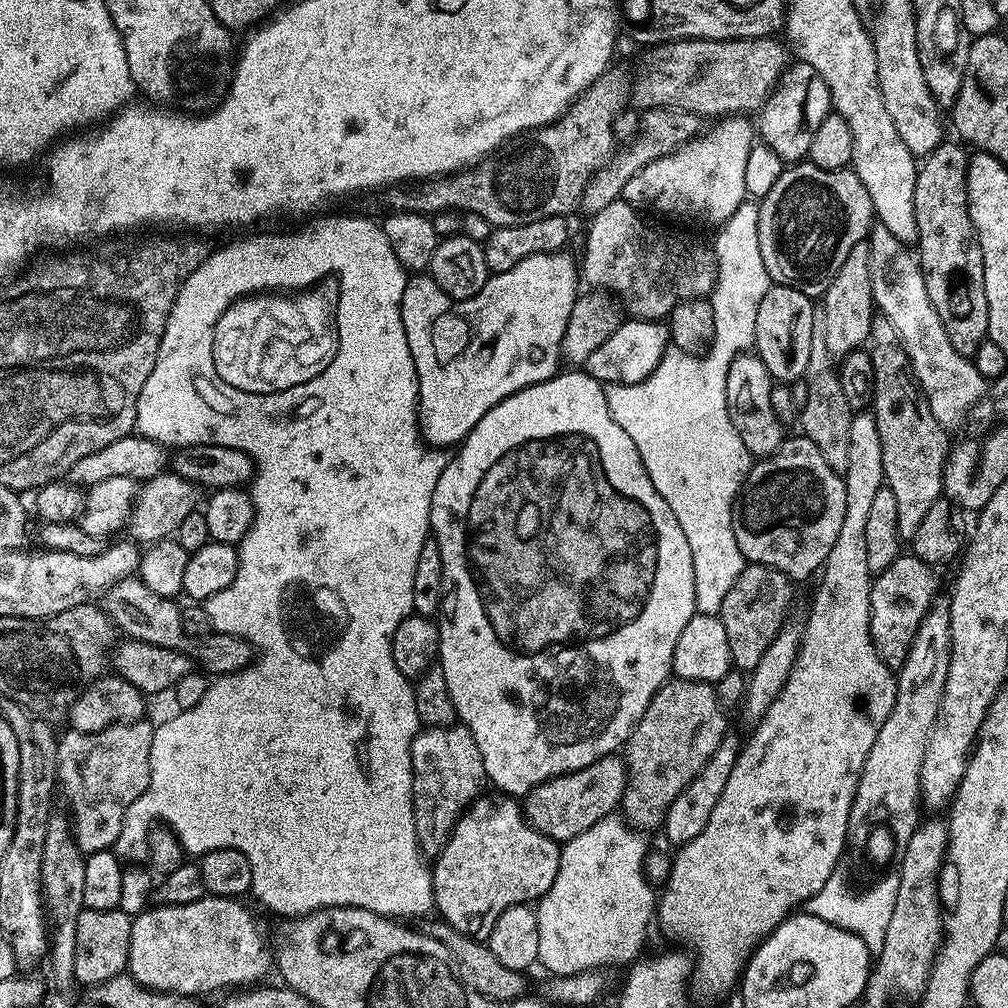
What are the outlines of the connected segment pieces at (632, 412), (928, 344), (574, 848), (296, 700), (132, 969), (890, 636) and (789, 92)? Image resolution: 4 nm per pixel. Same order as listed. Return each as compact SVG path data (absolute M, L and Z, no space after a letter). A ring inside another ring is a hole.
M751 203L740 204L738 210L734 210L734 214L730 214L730 218L725 224L719 225L717 231L720 233L716 236L716 244L714 243L716 284L712 288L712 296L716 297L714 302L716 309L716 339L712 341L711 348L703 355L686 356L682 350L670 346L662 354L654 374L650 374L645 380L637 384L609 384L604 390L606 402L610 406L610 414L614 418L614 422L618 422L618 426L622 426L622 430L626 430L626 434L630 434L630 439L633 440L634 446L638 446L638 454L642 458L642 466L646 466L646 474L650 474L650 482L654 482L654 490L658 490L658 494L662 494L662 498L666 498L666 506L670 506L670 510L674 510L674 518L678 518L678 526L682 526L682 534L686 534L686 542L690 542L690 558L694 562L694 602L696 603L697 611L703 616L719 614L722 610L723 599L726 598L726 594L729 593L731 586L737 581L738 576L742 574L746 565L742 550L738 550L738 542L734 542L732 505L736 503L736 497L740 494L740 487L744 484L749 470L752 469L754 457L748 453L746 446L742 446L742 438L738 438L738 430L734 430L734 422L730 422L730 414L726 406L726 374L730 374L730 362L734 362L736 356L747 353L756 343L754 322L758 322L758 302L762 302L762 298L766 294L766 288L770 284L766 262L762 262L762 250L758 250L758 214L760 209L755 203Z
M912 250L903 252L906 253L897 260L872 260L872 303L879 315L890 318L890 326L898 330L898 338L908 355L908 367L924 393L930 414L938 418L945 430L959 429L967 421L973 406L983 398L986 381L969 357L958 354L958 350L950 346L946 326L942 326L942 318L938 318L938 310L934 310L934 302L930 302L930 294L926 294L926 278L920 269L919 255Z
M613 814L594 822L594 826L590 826L590 830L582 830L582 834L578 834L574 839L563 841L560 849L560 865L558 866L558 874L554 878L554 886L550 886L548 893L540 898L535 911L538 924L539 954L537 961L541 965L544 963L549 968L549 973L557 976L568 976L580 971L590 971L592 968L601 966L617 966L616 964L628 966L641 955L639 953L640 947L644 944L644 935L648 932L648 923L651 920L653 923L658 896L653 885L649 884L644 876L644 855L650 851L650 844L647 844L640 836L643 835L633 828L631 824L625 822L619 815Z
M340 216L337 220L324 220L321 224L316 224L313 228L304 228L301 232L284 232L281 236L252 236L249 240L242 240L238 244L228 244L221 252L205 255L203 263L199 264L195 270L184 279L180 286L180 293L170 310L170 318L164 327L162 342L158 346L158 358L154 362L154 370L150 370L150 378L146 378L146 386L142 386L142 394L138 398L138 410L136 411L135 431L139 435L157 440L162 445L180 444L176 446L191 446L193 444L220 444L223 448L237 448L242 450L251 458L254 465L254 475L250 481L250 495L252 505L256 511L254 522L250 530L240 539L236 557L240 565L234 574L234 582L226 586L218 594L214 594L209 600L203 601L203 608L208 615L208 621L217 632L234 634L238 638L248 640L252 643L253 649L258 650L258 655L253 659L248 667L241 672L233 672L231 676L218 676L211 682L208 689L200 692L200 700L193 708L183 709L173 720L164 720L161 724L155 725L156 733L154 742L150 746L150 782L146 790L126 810L122 818L122 834L118 834L114 845L114 851L121 861L140 862L146 856L146 841L149 833L154 828L152 816L161 825L167 826L172 835L176 837L180 847L189 857L199 858L210 850L222 850L223 848L233 848L242 850L250 862L250 874L252 875L251 895L256 895L266 907L272 912L278 912L280 916L305 916L308 912L316 912L320 908L361 908L377 912L379 916L389 918L404 918L400 916L424 916L434 908L434 897L432 895L432 869L426 863L425 857L420 851L420 842L416 838L416 827L414 826L414 810L412 809L412 763L410 754L412 743L417 732L421 731L422 725L418 718L418 710L414 710L414 687L413 681L398 670L394 662L392 653L392 639L394 630L406 617L413 615L412 603L414 602L414 570L418 566L418 552L422 550L424 543L430 538L430 502L434 494L434 486L438 486L438 478L442 478L442 470L446 470L450 459L447 451L426 446L420 434L420 422L418 419L418 405L420 402L420 391L418 390L418 378L416 377L416 367L414 358L410 358L410 346L406 342L406 330L402 326L402 288L408 281L409 273L398 262L398 254L394 254L394 246L390 246L390 238L386 238L383 227L379 223L367 220L364 216ZM224 348L240 348L244 356L256 348L260 356L264 356L264 369L260 372L260 377L251 384L244 377L244 372L236 368L232 372L232 356L224 352ZM228 384L232 388L237 388L236 400L228 400Z
M205 894L198 902L186 902L185 904L160 904L159 906L149 906L135 917L130 930L130 954L128 955L127 975L133 976L135 980L144 988L151 988L154 992L175 992L177 996L191 996L200 998L203 992L216 992L219 988L228 988L224 990L236 990L241 986L256 986L261 983L260 980L269 971L274 968L274 952L270 947L270 936L264 933L264 928L260 925L260 920L247 908L240 904L239 899L230 896L210 896Z
M902 554L872 581L870 590L870 634L878 654L888 667L898 670L904 665L908 647L916 637L922 618L937 603L936 576L933 565L911 554Z
M803 62L793 63L758 113L759 139L784 162L803 161L810 150L810 142L814 142L818 126L822 126L832 111L832 99L826 82L813 66Z

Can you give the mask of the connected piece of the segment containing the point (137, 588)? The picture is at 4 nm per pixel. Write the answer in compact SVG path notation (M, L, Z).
M139 578L118 582L102 597L104 611L125 637L163 648L175 648L178 652L191 653L194 640L182 626L181 605L176 603L175 599L154 594L154 590L150 590L150 586L146 586Z

